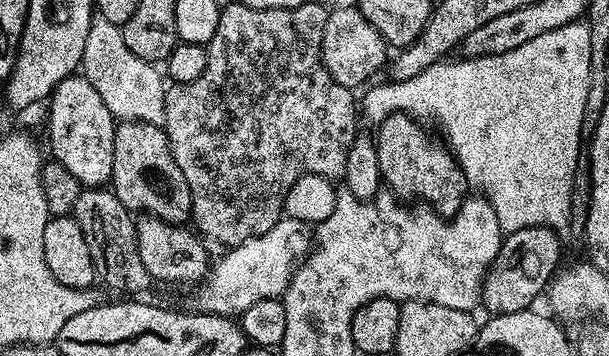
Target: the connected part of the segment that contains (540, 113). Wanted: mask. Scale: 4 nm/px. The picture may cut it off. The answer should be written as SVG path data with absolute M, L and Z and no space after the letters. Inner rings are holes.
M578 21L573 24L562 25L553 31L545 31L543 35L537 35L537 39L529 39L529 43L521 43L521 47L513 47L513 51L505 51L501 55L485 55L484 57L463 57L459 61L439 60L436 65L431 65L421 75L417 75L408 81L397 81L379 85L376 89L368 88L367 93L367 117L372 123L385 120L390 113L405 113L416 119L435 116L437 124L443 128L445 144L454 155L455 161L463 168L463 174L467 176L468 186L475 185L480 194L487 198L487 202L497 211L497 223L504 225L520 225L522 229L530 225L544 225L546 229L563 231L568 228L571 215L571 193L574 191L575 171L581 165L579 160L579 143L584 142L586 119L586 100L589 94L591 67L591 42L589 42L590 29L586 22Z

